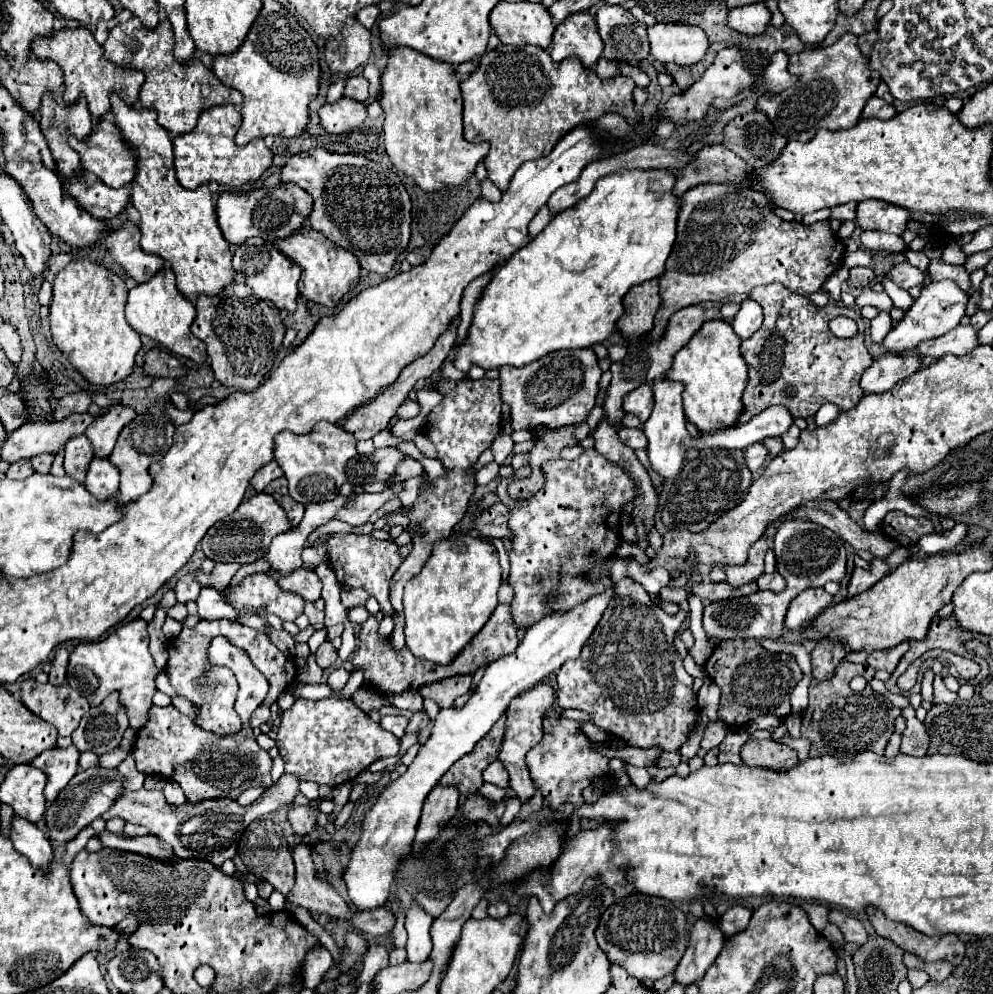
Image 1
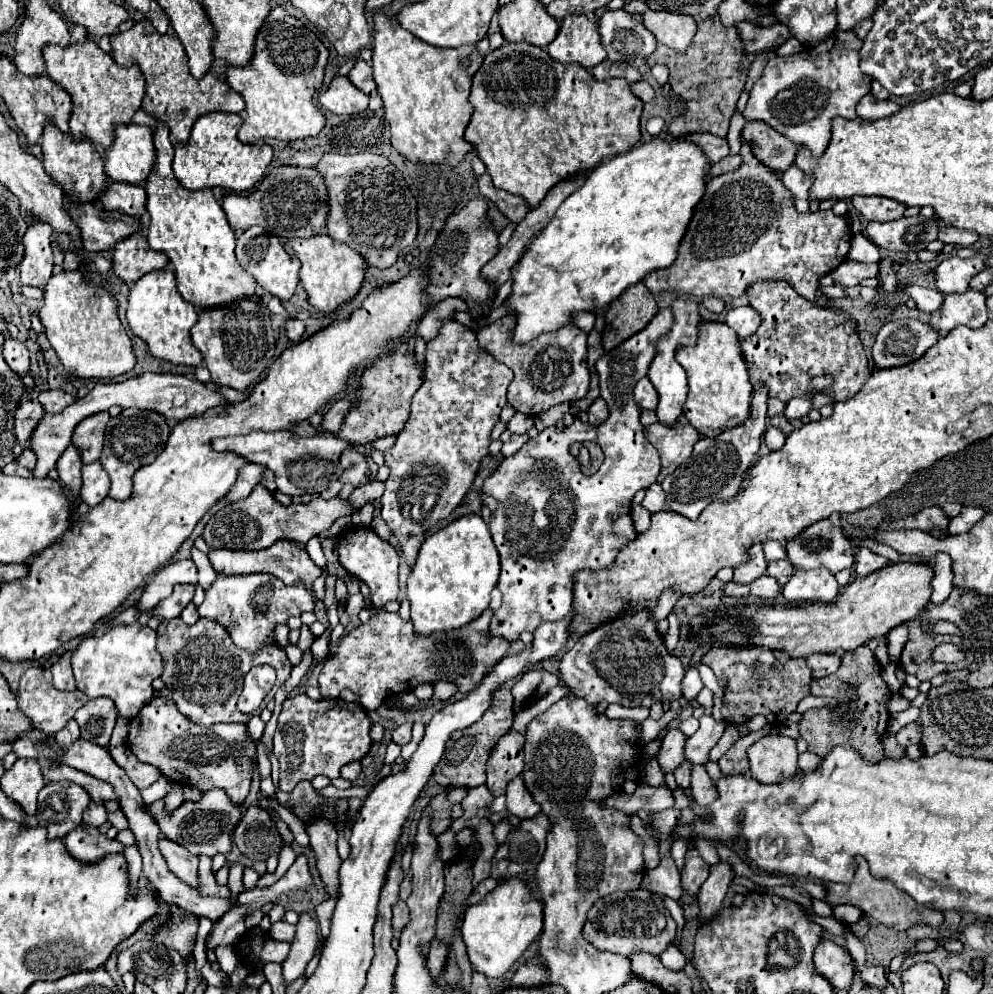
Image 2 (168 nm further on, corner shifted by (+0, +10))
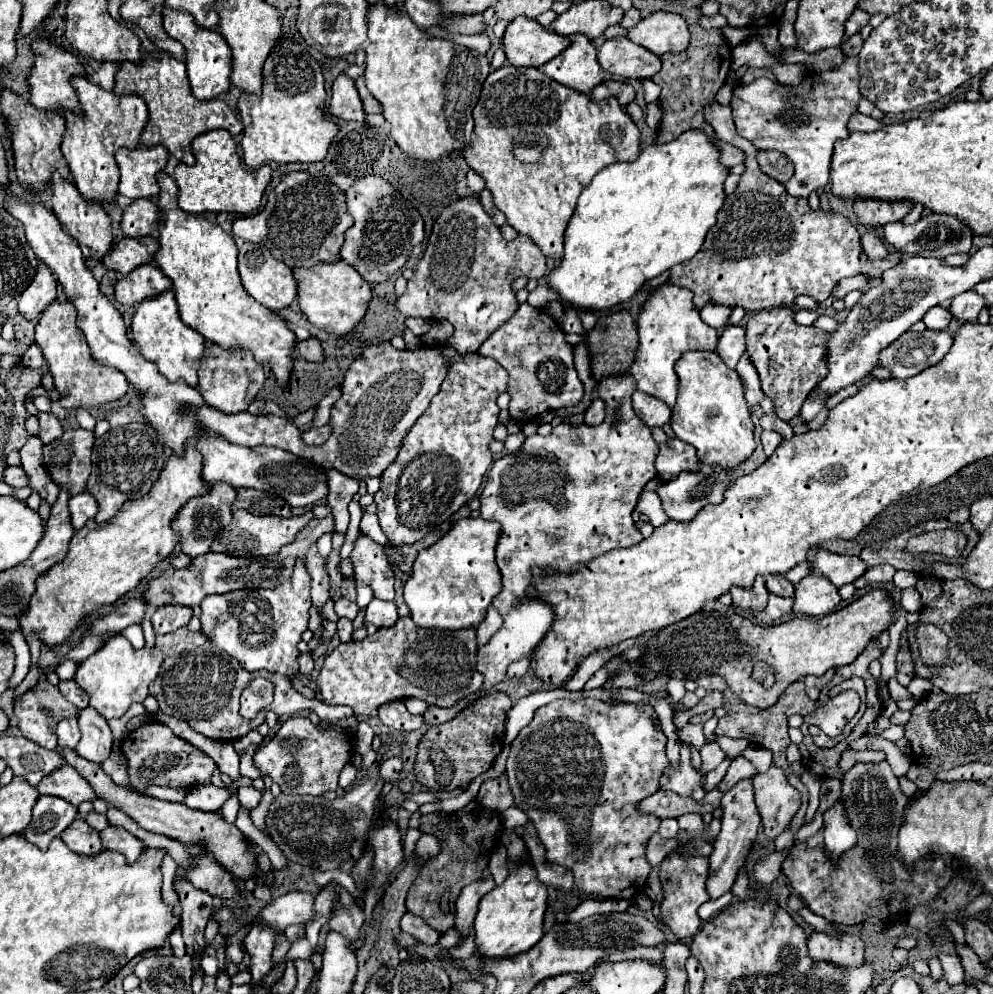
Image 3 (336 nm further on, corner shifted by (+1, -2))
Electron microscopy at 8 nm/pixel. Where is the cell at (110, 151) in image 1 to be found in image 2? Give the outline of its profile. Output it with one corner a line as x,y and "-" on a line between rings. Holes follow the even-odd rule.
139,124
115,126
115,140
103,154
105,174
117,182
141,184
155,162
153,130

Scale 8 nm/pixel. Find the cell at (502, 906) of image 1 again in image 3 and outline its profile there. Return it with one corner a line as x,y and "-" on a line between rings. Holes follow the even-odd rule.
488,876
488,878
480,878
480,880
472,882
470,886
466,886
460,892
460,896
456,900
456,930
460,930
464,934
461,943
467,939
472,930
472,922
474,922
480,898
484,894
488,894
492,888
494,888
494,880

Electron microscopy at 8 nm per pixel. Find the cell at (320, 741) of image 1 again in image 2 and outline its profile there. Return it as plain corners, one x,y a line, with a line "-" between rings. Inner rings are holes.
301,694
283,702
277,722
279,724
273,736
273,752
281,764
279,788
283,792
291,792
299,780
313,780
319,774
337,778
341,766
361,760
373,744
369,736
371,720
367,710
363,710
357,702
345,702
339,698
315,702

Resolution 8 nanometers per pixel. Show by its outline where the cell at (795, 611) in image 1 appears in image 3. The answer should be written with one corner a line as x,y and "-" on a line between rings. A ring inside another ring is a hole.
810,574
796,584
794,592
794,612
802,616
826,616
836,610
842,602
838,588
828,582
828,578

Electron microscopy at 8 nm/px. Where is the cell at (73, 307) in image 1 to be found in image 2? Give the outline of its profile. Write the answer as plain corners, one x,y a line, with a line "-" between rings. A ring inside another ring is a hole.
61,270
45,286
45,304
39,310
47,340
63,362
65,370
81,380
105,380
133,370
137,356
119,316
117,300
95,280
95,274

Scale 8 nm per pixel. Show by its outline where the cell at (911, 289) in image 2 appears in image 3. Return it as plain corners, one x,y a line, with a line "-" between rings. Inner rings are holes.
934,306
934,308
930,308
928,314
924,314
922,320
932,330
944,330
952,322
952,314
946,308
942,308
942,306

